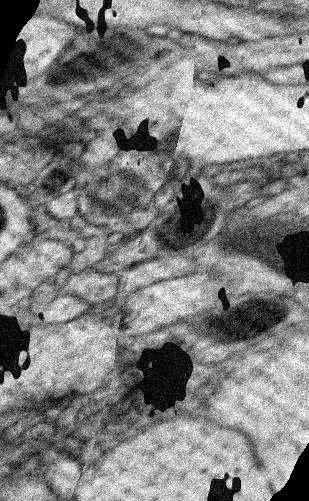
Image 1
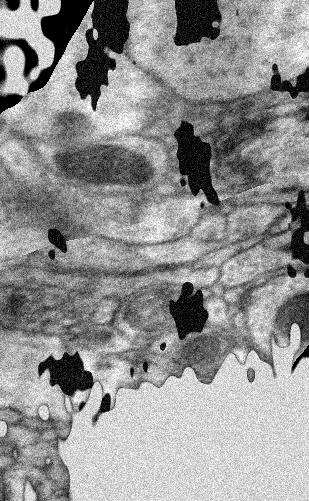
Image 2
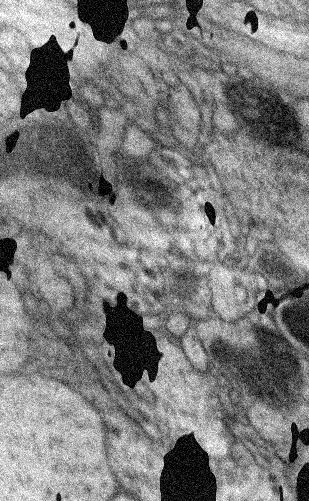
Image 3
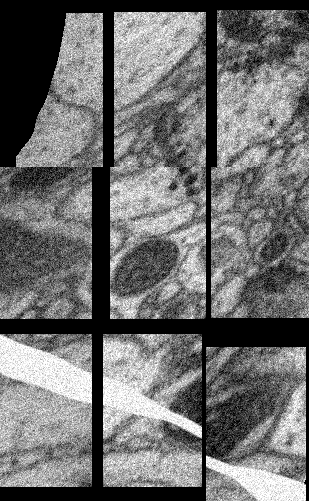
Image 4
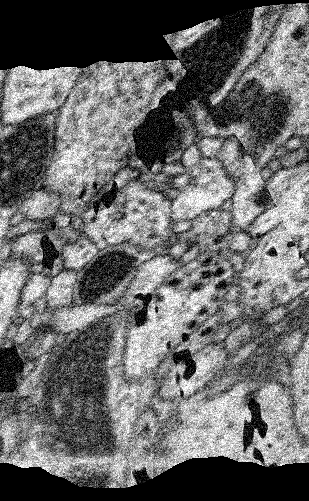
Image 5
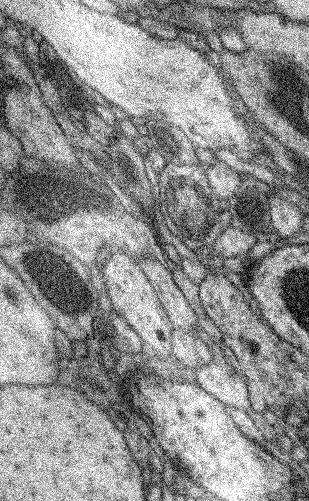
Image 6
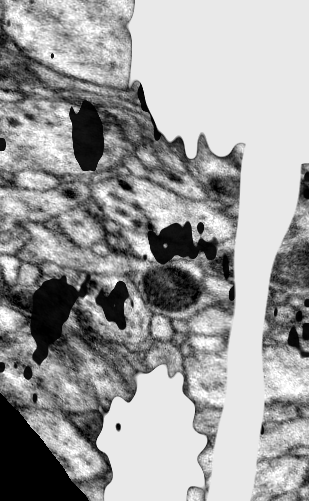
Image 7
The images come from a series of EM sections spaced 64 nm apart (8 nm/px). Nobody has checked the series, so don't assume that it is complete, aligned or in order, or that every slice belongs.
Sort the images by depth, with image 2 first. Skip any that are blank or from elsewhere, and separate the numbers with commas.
2, 6, 1, 4, 7, 5, 3

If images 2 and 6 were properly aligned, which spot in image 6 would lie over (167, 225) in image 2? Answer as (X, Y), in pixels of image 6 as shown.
(150, 318)

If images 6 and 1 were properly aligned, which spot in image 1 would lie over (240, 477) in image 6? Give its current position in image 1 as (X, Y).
(2, 390)

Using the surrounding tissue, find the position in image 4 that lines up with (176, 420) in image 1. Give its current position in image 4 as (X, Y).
(120, 108)

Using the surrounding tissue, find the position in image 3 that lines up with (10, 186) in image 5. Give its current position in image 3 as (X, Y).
(242, 102)

